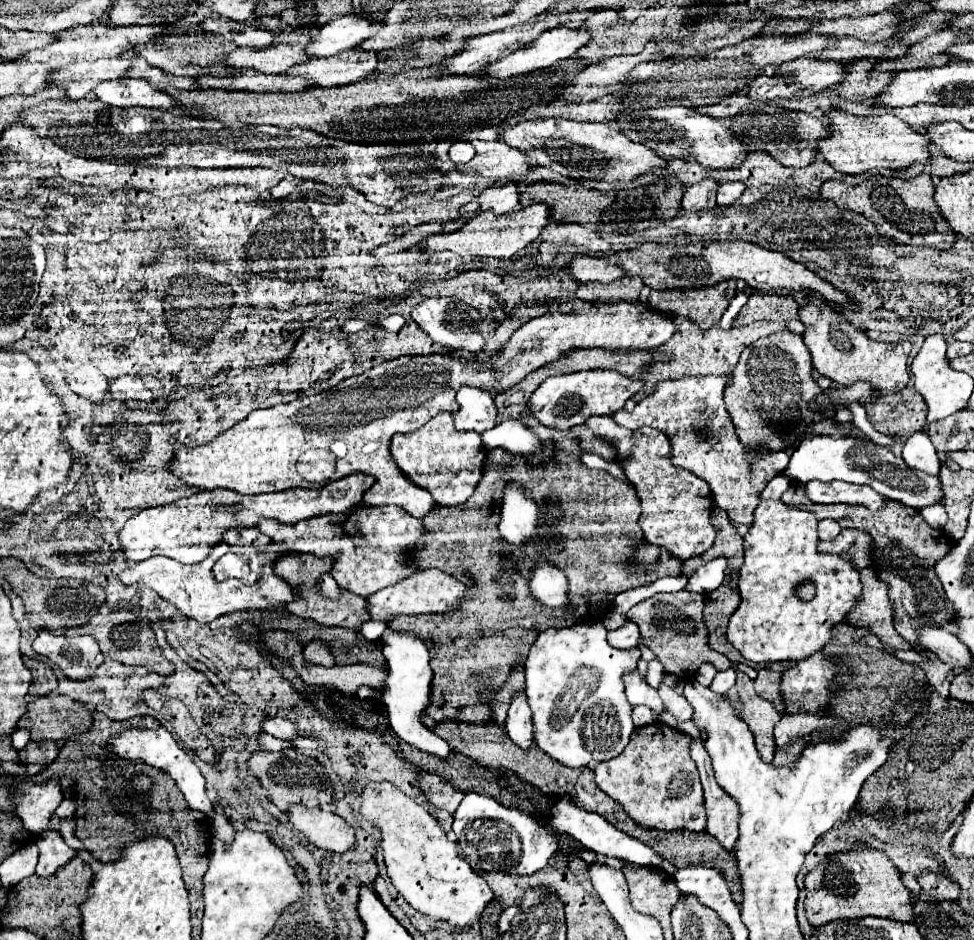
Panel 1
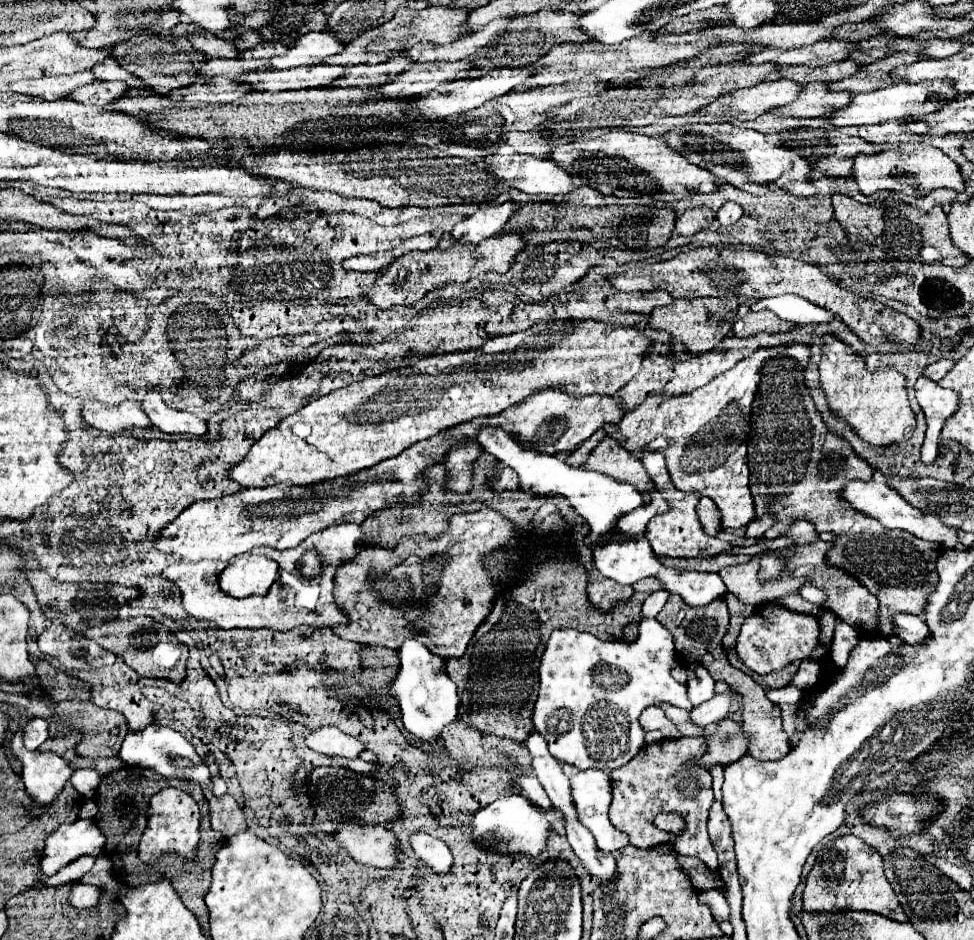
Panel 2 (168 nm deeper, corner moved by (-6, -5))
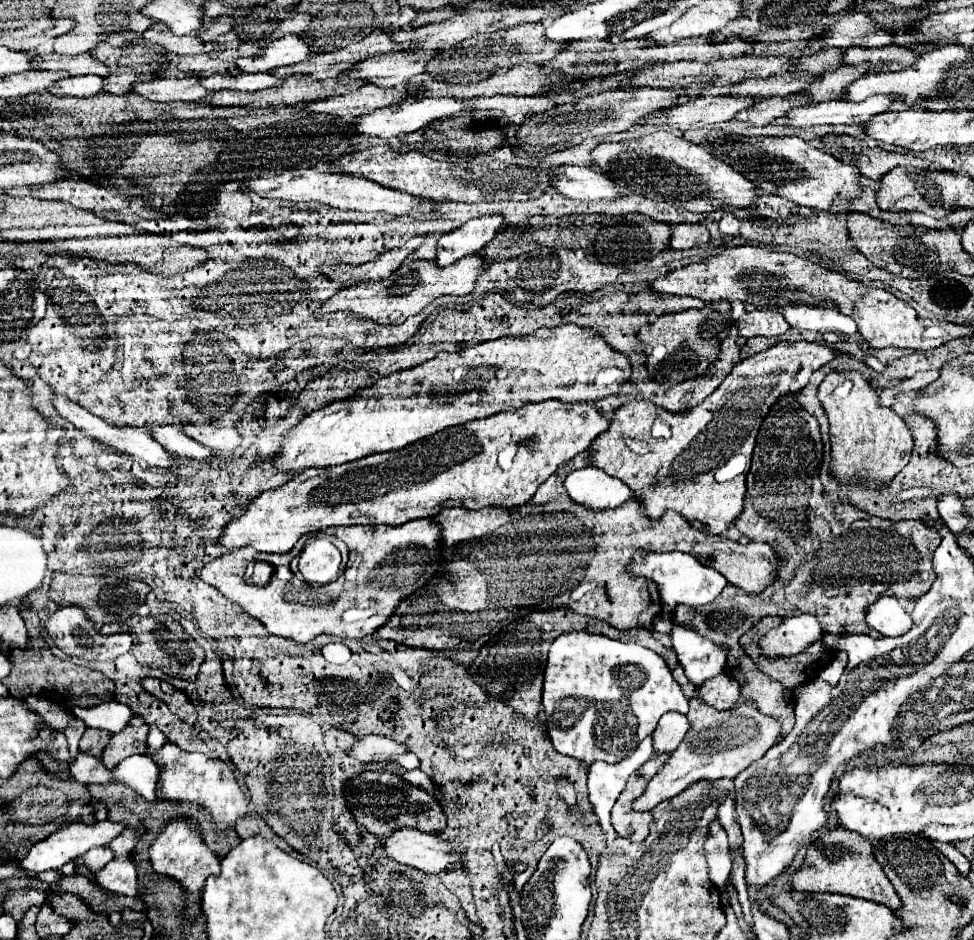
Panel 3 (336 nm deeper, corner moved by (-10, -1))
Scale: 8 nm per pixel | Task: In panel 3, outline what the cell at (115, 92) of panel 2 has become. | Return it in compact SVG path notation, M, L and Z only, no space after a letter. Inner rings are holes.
M98 75L68 77L48 87L48 91L58 97L94 97L104 91L104 77Z

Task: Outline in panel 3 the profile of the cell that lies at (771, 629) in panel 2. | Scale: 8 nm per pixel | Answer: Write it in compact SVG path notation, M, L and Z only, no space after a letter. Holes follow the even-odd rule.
M796 615L786 617L782 623L774 629L770 629L760 641L758 649L762 655L768 655L768 659L778 657L794 657L802 653L806 647L816 643L822 637L818 633L818 621L812 615Z

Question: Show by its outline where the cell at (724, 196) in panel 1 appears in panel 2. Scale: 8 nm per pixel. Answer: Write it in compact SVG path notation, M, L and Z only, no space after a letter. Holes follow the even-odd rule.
M726 203L718 213L716 219L720 225L732 225L742 217L742 209L736 203Z

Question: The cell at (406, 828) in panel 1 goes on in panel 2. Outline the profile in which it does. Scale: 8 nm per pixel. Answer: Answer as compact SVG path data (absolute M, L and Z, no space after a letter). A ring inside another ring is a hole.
M424 833L410 835L410 841L412 841L414 855L418 859L426 861L440 875L448 873L448 869L452 865L452 853L450 853L450 849L446 847L444 841L434 839L434 837L428 837Z

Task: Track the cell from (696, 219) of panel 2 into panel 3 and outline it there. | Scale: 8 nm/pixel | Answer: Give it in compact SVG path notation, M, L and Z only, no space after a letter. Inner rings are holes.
M702 223L672 225L672 239L670 239L672 249L688 249L688 247L704 245L708 241L710 241L710 233Z

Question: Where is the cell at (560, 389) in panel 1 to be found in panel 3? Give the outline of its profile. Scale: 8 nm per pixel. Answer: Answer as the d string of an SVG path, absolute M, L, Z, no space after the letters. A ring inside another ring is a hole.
M550 399L548 403L528 403L516 411L502 411L500 415L492 415L488 419L476 419L472 423L464 423L460 427L448 427L448 431L440 431L438 435L432 435L428 439L422 439L420 443L412 443L412 447L404 447L400 451L388 451L388 453L376 453L370 457L364 457L360 461L352 461L352 463L344 463L340 467L326 467L326 469L312 469L312 471L300 471L294 479L290 479L288 483L284 483L282 487L276 487L272 491L264 491L260 493L258 499L252 499L240 515L232 517L228 521L228 525L224 525L220 537L216 539L216 545L226 547L228 551L236 549L236 547L256 547L256 551L264 551L264 553L288 553L296 541L302 535L308 533L316 533L324 527L336 527L336 525L352 525L352 523L360 523L360 525L402 525L410 519L424 519L424 517L432 517L436 513L440 513L440 509L444 507L468 507L468 509L482 509L488 505L500 505L500 507L514 507L520 503L526 503L534 491L540 487L540 483L544 483L556 469L560 463L570 461L572 457L576 457L578 453L582 453L584 449L588 449L592 445L592 441L608 429L608 419L604 417L604 413L600 413L592 403L560 403L558 399Z

